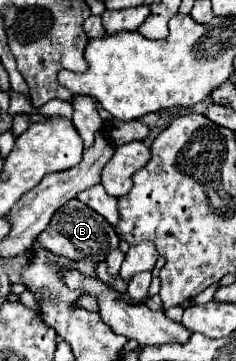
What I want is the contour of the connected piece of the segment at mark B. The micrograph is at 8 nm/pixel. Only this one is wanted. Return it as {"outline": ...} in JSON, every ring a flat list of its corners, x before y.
{"outline":[[69,200,63,208,59,208,59,212,55,212,49,226,37,236,37,242,53,254,67,256,71,260,91,260,99,264,113,248,119,246,119,236,113,226,107,224,107,220,103,220,103,216,99,216,95,210,79,200]]}

